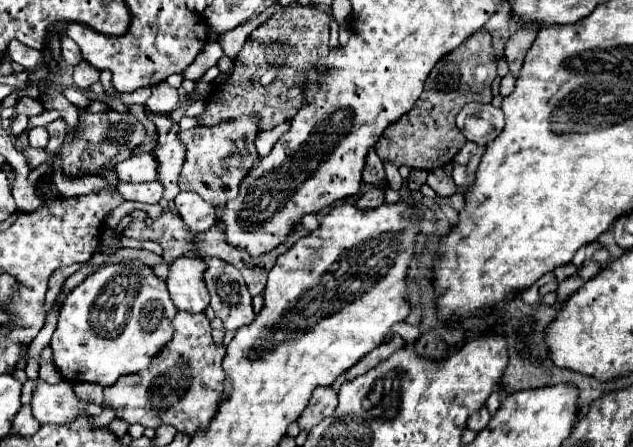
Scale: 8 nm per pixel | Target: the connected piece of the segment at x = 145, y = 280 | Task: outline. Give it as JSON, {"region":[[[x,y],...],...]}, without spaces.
{"region":[[[133,259],[127,267],[125,261],[119,261],[119,263],[109,263],[109,265],[103,265],[99,267],[95,273],[91,273],[81,285],[77,285],[69,295],[67,299],[63,301],[61,305],[61,311],[59,311],[59,321],[57,321],[57,329],[53,333],[53,339],[51,339],[51,349],[53,349],[53,363],[55,367],[61,371],[61,375],[69,381],[91,381],[91,383],[99,383],[99,385],[113,385],[121,375],[127,375],[127,373],[137,373],[137,371],[143,371],[149,367],[151,359],[173,339],[173,317],[177,315],[177,309],[169,297],[169,291],[167,291],[167,285],[165,281],[161,281],[155,273],[153,273],[153,267],[145,265],[143,261],[137,261]]]}

